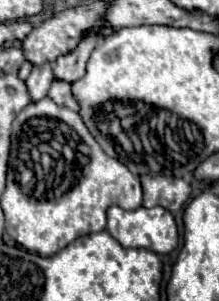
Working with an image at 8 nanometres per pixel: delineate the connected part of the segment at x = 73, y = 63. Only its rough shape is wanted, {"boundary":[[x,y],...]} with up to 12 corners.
{"boundary":[[89,33],[81,45],[53,65],[57,81],[75,83],[85,75],[85,65],[101,41]]}

